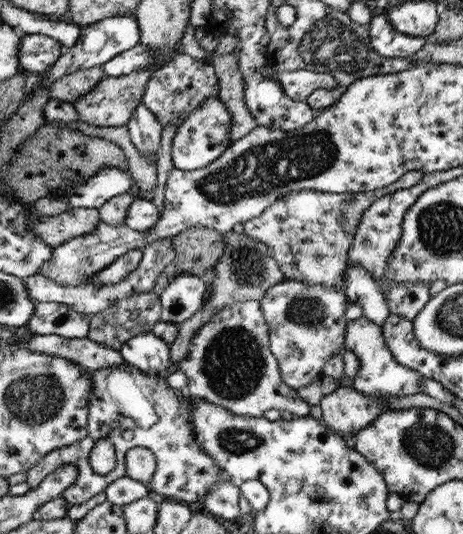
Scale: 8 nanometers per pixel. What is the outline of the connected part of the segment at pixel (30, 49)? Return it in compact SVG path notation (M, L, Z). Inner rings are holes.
M27 34L20 41L18 62L23 73L41 73L51 68L63 56L62 44L43 34Z

